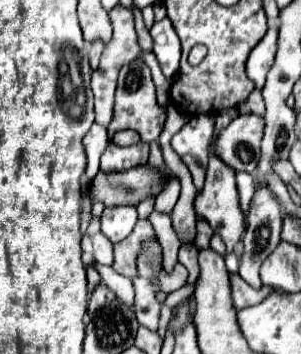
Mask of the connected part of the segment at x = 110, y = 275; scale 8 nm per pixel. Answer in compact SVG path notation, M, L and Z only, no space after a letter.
M92 263L92 267L100 273L102 283L110 291L116 293L116 297L120 297L122 303L126 303L128 307L134 309L134 285L132 285L132 281L128 277L124 277L124 275L118 275L110 267L104 267L104 265L98 265L98 263Z

